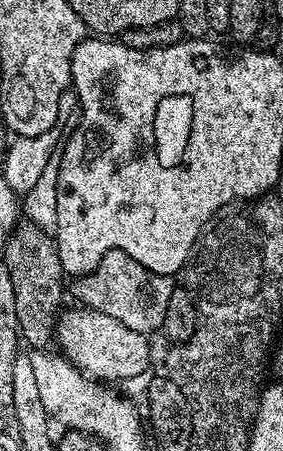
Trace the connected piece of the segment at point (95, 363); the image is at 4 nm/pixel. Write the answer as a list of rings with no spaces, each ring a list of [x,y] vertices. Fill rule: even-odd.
[[[88,308],[76,309],[62,309],[57,320],[55,342],[61,345],[60,353],[82,374],[105,384],[113,384],[109,382],[125,382],[128,378],[137,378],[148,368],[150,339],[146,335],[127,328],[111,316],[103,316],[103,312]]]

